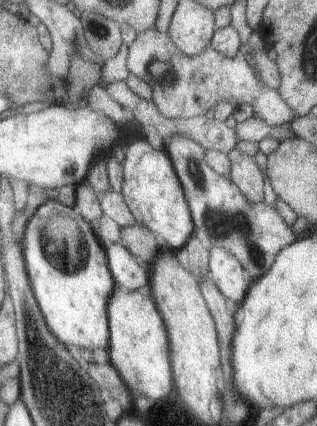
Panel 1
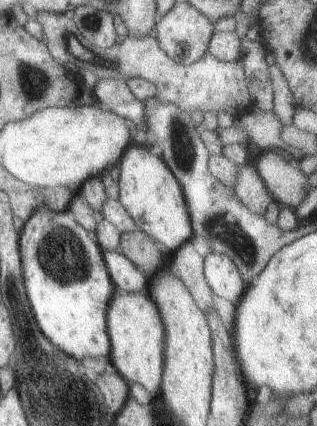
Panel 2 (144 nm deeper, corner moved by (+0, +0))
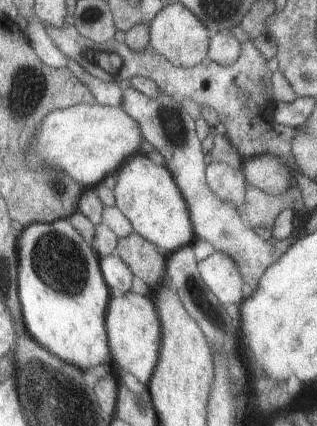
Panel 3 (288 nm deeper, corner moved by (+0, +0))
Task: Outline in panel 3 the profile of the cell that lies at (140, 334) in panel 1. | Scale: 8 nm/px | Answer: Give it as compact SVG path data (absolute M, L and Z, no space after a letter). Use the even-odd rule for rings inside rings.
M129 292L127 296L123 294L113 296L109 316L107 316L107 330L109 330L111 350L113 350L113 364L117 364L121 372L131 372L139 382L147 386L159 364L157 354L161 344L161 336L159 336L161 326L159 326L159 318L153 302L147 296L133 294L133 292Z

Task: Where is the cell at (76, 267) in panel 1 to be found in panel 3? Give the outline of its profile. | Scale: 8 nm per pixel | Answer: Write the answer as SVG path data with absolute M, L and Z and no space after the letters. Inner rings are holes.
M65 218L57 220L55 224L31 224L29 228L23 228L19 236L19 260L21 260L19 294L21 294L25 324L31 336L49 352L57 354L69 364L75 364L77 368L89 370L99 364L111 366L113 350L107 330L107 316L115 294L105 280L101 256L83 238L83 234L75 228L75 224L69 218Z

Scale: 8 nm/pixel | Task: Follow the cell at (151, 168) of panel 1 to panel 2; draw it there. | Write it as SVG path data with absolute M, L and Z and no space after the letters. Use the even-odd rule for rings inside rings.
M133 144L121 160L119 182L121 182L123 206L135 218L139 230L143 230L147 236L153 236L155 240L159 240L161 246L165 248L165 252L169 252L169 254L179 250L183 246L183 242L189 242L191 234L195 234L195 230L191 230L191 226L189 226L191 216L187 216L189 208L185 206L187 200L183 200L185 194L181 194L183 188L179 188L181 184L173 176L175 174L171 172L171 168L167 168L167 164L163 160L151 156L147 146Z

